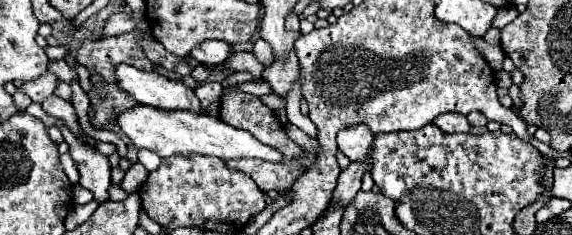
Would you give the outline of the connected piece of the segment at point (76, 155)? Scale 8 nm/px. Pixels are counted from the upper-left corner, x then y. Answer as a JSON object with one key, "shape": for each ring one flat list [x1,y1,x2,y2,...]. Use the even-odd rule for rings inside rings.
{"shape":[[66,126,59,127,64,141,70,147,70,157,74,159,78,171,80,171,80,185,90,189,94,193,94,199,104,203,108,199,108,187,110,187,110,163,108,157,96,151,92,145,80,143,72,131]]}

